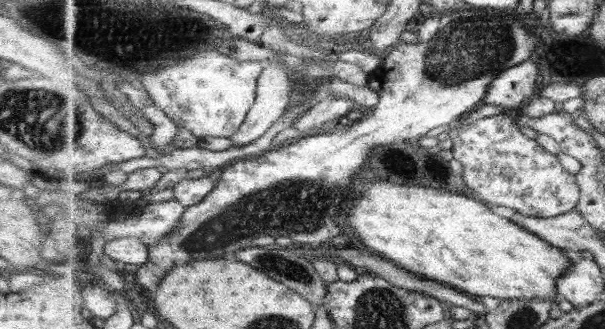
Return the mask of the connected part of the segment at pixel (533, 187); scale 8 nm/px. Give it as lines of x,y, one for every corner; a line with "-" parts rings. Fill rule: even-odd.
503,113
481,118
460,128
455,124
448,128
449,138
453,145
451,153
463,167
462,179
470,191
480,195
487,207
492,205
499,211
516,211
525,215
542,218
555,217
562,213
575,210
581,197
580,185
576,175
563,169
556,155
549,153
539,142
521,133
517,120

